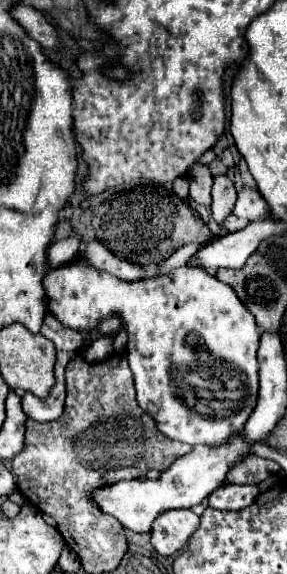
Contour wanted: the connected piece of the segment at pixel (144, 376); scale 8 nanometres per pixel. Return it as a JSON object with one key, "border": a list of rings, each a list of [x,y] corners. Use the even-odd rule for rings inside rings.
{"border":[[[78,259],[74,263],[50,269],[48,275],[44,277],[44,291],[48,297],[48,313],[52,313],[64,327],[80,331],[82,335],[86,335],[84,339],[88,339],[92,333],[96,333],[96,327],[100,323],[104,323],[104,319],[110,317],[118,317],[124,323],[124,329],[128,331],[128,361],[130,361],[130,369],[134,373],[134,383],[136,383],[136,399],[138,405],[156,419],[158,429],[176,441],[188,443],[188,445],[196,445],[196,443],[208,443],[208,445],[220,445],[226,443],[234,433],[240,433],[246,419],[250,417],[250,413],[256,407],[256,397],[258,397],[258,363],[256,363],[256,351],[258,351],[258,343],[260,343],[260,331],[256,321],[252,319],[250,311],[240,303],[240,299],[236,299],[236,293],[222,281],[216,281],[214,275],[194,269],[194,267],[178,267],[172,273],[164,275],[164,277],[154,277],[154,279],[140,279],[140,281],[122,281],[116,275],[108,273],[108,271],[100,271],[96,267],[92,267],[88,261]]]}

